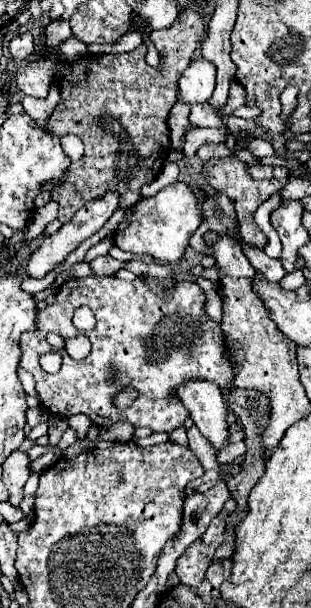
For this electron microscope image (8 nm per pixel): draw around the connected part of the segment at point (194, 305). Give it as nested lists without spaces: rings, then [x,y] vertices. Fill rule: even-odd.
[[[99,276],[71,278],[59,288],[59,292],[55,296],[55,304],[47,306],[45,310],[41,310],[37,314],[37,330],[25,332],[21,336],[19,366],[35,376],[35,382],[37,382],[35,390],[39,394],[41,404],[49,412],[53,412],[61,418],[67,418],[71,414],[87,414],[97,428],[107,428],[115,422],[127,420],[133,426],[147,426],[153,432],[171,432],[171,430],[183,426],[183,422],[189,416],[189,412],[185,410],[185,406],[181,404],[181,400],[175,394],[179,384],[183,384],[185,380],[191,380],[191,378],[199,378],[199,380],[215,382],[221,390],[231,388],[233,372],[231,372],[231,364],[225,356],[221,338],[223,336],[221,336],[219,324],[209,320],[209,316],[205,314],[205,294],[197,282],[181,282],[175,278],[165,278],[165,280],[135,278],[133,282],[123,282],[119,278],[99,278]],[[79,306],[89,306],[97,318],[97,326],[87,332],[87,338],[91,340],[91,346],[93,346],[91,354],[77,362],[63,350],[61,352],[61,356],[63,356],[61,370],[57,374],[47,374],[39,366],[39,356],[51,350],[45,336],[49,332],[61,334],[65,340],[75,336],[77,330],[71,324],[71,318]],[[125,386],[133,386],[139,392],[139,398],[133,402],[133,406],[119,410],[113,406],[113,396],[115,396],[115,392],[119,392],[119,388],[125,388]]]

